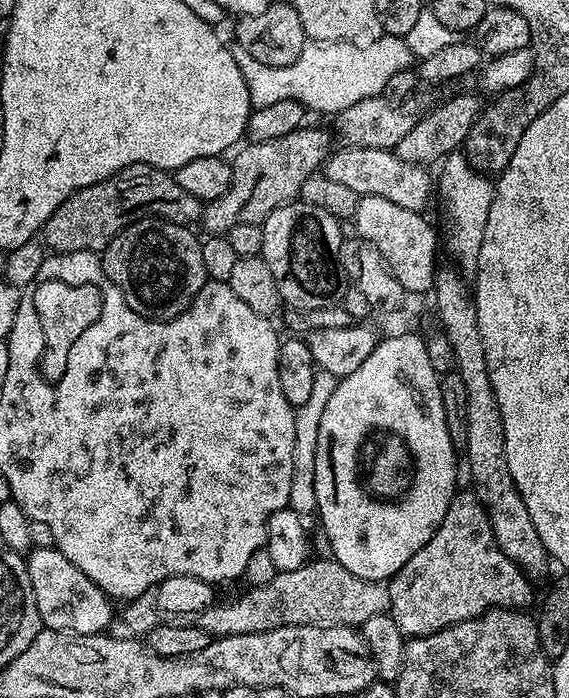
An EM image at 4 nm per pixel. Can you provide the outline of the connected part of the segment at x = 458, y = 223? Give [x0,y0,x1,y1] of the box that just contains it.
[438,156,494,277]

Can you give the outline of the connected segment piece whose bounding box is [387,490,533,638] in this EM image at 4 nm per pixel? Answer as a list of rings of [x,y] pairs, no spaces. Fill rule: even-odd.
[[[457,491],[430,542],[387,581],[390,614],[405,637],[429,636],[451,624],[480,616],[489,608],[524,610],[532,600],[533,581],[500,552],[486,510],[475,491],[467,491]],[[456,552],[464,555],[466,567],[476,567],[476,588],[456,588]]]

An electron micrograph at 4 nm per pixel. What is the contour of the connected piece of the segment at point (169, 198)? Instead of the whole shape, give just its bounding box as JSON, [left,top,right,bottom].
[42,164,202,253]

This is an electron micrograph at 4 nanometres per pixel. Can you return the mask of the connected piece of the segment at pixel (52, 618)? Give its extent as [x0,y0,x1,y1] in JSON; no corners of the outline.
[26,546,113,636]

